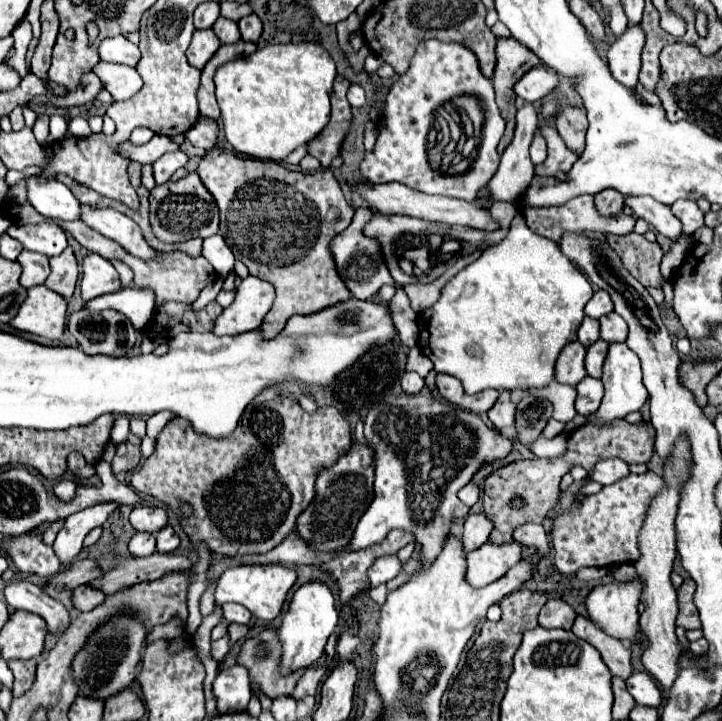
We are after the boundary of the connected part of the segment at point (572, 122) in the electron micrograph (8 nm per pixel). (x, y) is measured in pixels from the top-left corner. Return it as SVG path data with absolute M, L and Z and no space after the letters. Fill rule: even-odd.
M565 107L557 115L557 131L567 143L571 151L577 151L577 155L583 153L585 147L585 133L587 133L587 117L583 109L575 107Z

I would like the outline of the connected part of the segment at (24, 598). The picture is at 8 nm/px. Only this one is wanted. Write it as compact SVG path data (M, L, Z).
M9 581L5 585L5 597L13 609L23 609L43 617L51 635L63 633L67 629L67 623L71 623L71 613L35 583Z

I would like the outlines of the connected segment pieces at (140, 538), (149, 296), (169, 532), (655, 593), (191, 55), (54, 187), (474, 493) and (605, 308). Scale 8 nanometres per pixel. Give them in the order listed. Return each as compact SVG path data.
M135 533L129 541L129 551L135 557L147 557L155 553L155 535L153 533Z
M121 289L115 293L107 293L107 295L99 295L91 301L85 303L85 309L89 311L101 311L101 309L117 309L123 315L127 315L133 323L133 327L151 337L155 335L149 330L151 319L153 319L153 309L155 309L155 299L153 293L149 289Z
M171 525L163 527L159 533L157 533L157 551L159 553L171 553L179 547L179 537L177 533L173 531Z
M681 439L675 447L675 455L673 461L669 465L665 465L665 483L667 487L653 499L651 503L651 511L647 513L645 525L641 529L639 535L639 549L641 549L641 557L635 563L637 575L643 581L643 593L641 593L641 603L645 605L645 611L641 613L639 625L641 625L641 633L647 639L647 649L641 655L641 663L647 669L647 673L651 673L655 677L655 681L659 683L659 687L663 689L663 693L667 693L671 689L671 683L675 681L675 675L679 675L681 667L681 643L675 635L675 619L677 619L677 595L675 589L671 585L671 569L673 569L673 559L677 555L675 551L675 515L677 515L677 503L679 503L679 487L681 481L679 479L687 479L687 469L689 469L689 443L685 439Z
M211 29L195 31L193 41L191 41L189 49L187 49L187 59L197 69L203 69L205 63L215 55L217 49L219 49L219 39L215 37L215 33Z
M29 179L27 181L29 203L49 219L75 221L81 219L81 203L75 195L57 179Z
M475 483L465 485L465 487L459 491L459 499L461 499L467 507L471 507L471 505L479 499L479 487L477 487Z
M603 289L595 291L591 301L585 305L585 315L593 317L593 319L599 319L601 315L607 315L611 311L613 311L613 301L611 301L609 293L603 291Z

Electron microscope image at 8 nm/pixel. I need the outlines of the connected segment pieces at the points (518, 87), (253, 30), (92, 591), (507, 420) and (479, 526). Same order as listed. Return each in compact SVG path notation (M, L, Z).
M533 67L523 75L523 79L519 79L519 83L515 83L513 91L531 103L549 95L557 83L559 79L555 73L547 71L545 67Z
M253 13L245 19L239 21L239 31L241 31L241 39L243 41L251 41L251 43L257 43L259 37L261 37L261 21L259 17Z
M83 585L83 587L77 587L75 593L73 593L73 605L79 611L91 611L97 605L101 605L103 601L105 601L105 595L97 587Z
M501 391L497 403L489 409L489 419L497 429L511 429L515 425L515 411L517 405L511 401L507 391Z
M469 515L465 519L465 531L461 537L463 547L465 547L463 551L469 553L469 551L479 549L489 539L491 529L493 529L493 525L485 515Z

